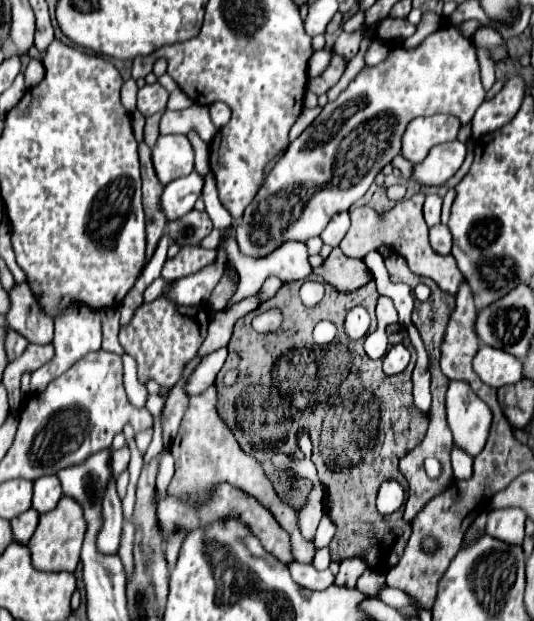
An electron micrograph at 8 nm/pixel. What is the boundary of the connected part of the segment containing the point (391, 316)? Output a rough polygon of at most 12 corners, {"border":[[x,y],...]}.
{"border":[[389,298],[377,300],[377,324],[387,328],[397,322],[395,306]]}

